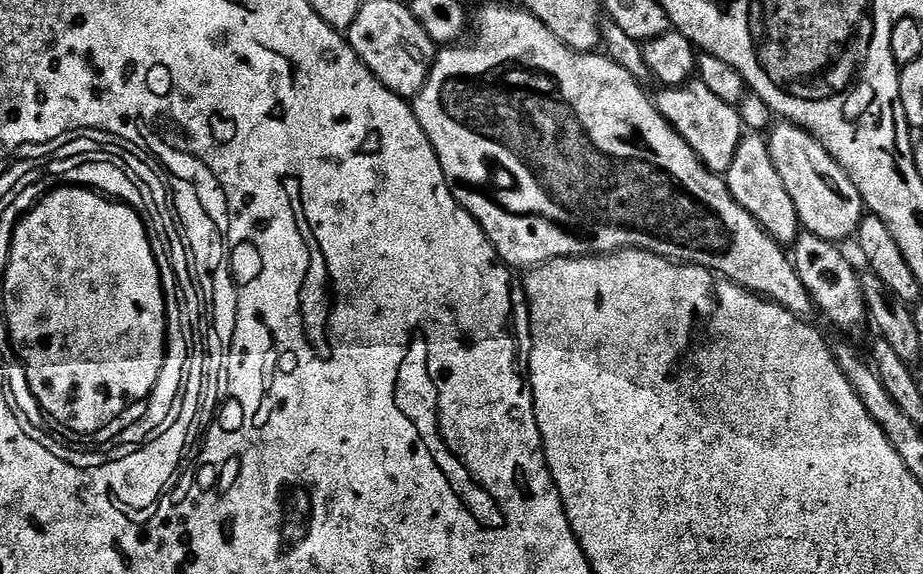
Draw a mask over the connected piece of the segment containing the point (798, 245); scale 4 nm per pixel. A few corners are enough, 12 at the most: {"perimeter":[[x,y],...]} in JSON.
{"perimeter":[[801,231],[796,272],[830,323],[868,316],[864,285],[831,240]]}

